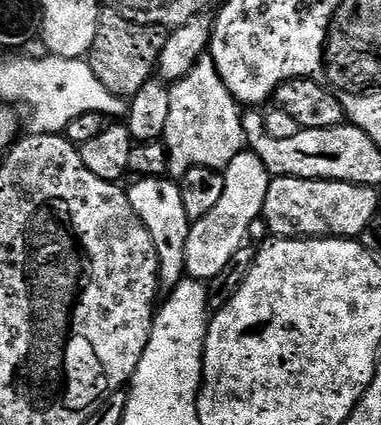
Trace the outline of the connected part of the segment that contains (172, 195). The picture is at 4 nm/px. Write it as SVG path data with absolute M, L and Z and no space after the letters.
M144 176L136 179L134 183L132 188L126 189L126 194L133 210L149 230L149 238L153 238L153 246L159 259L160 289L170 294L187 276L186 246L193 221L185 214L185 205L181 203L181 190L174 179Z

